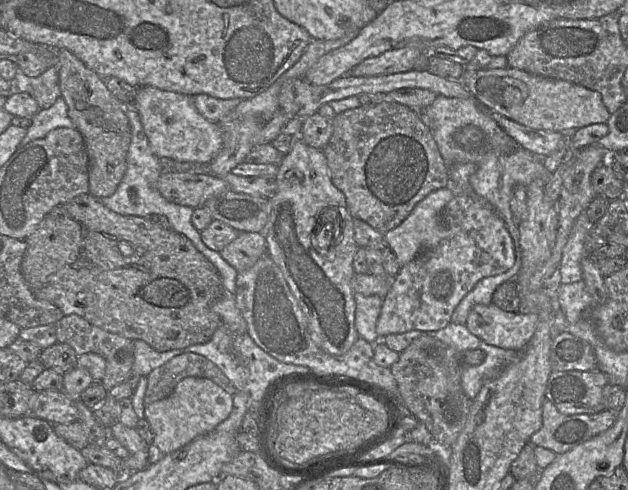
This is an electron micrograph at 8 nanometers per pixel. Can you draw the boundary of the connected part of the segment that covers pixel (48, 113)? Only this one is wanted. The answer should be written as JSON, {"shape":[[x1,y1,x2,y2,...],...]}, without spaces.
{"shape":[[60,95,55,103,47,109,39,109,32,117,31,125,27,128,27,133,19,146,28,142,45,137,51,130,65,127,75,127,67,114,67,104]]}

